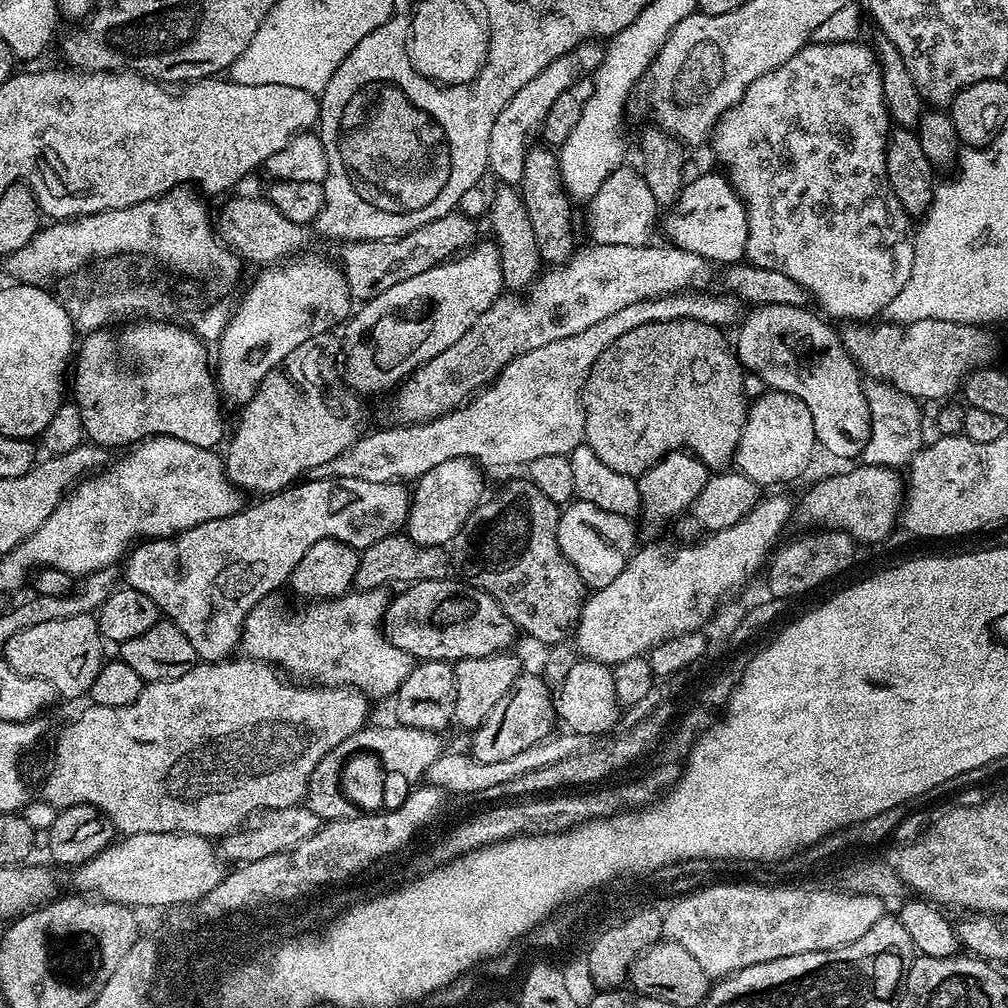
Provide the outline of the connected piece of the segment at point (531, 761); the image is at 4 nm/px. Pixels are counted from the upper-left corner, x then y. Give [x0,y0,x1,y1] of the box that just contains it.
[426,730,589,796]

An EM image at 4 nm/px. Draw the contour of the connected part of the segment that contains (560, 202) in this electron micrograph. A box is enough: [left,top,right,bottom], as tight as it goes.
[518,146,574,266]

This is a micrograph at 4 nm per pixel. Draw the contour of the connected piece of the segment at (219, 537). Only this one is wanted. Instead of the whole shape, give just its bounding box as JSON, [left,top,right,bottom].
[127,476,410,661]

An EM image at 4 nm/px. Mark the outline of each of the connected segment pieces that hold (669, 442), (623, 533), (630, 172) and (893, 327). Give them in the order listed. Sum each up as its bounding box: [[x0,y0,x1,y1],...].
[[584,320,749,478],[558,499,637,590],[588,166,659,246],[843,318,996,402]]

